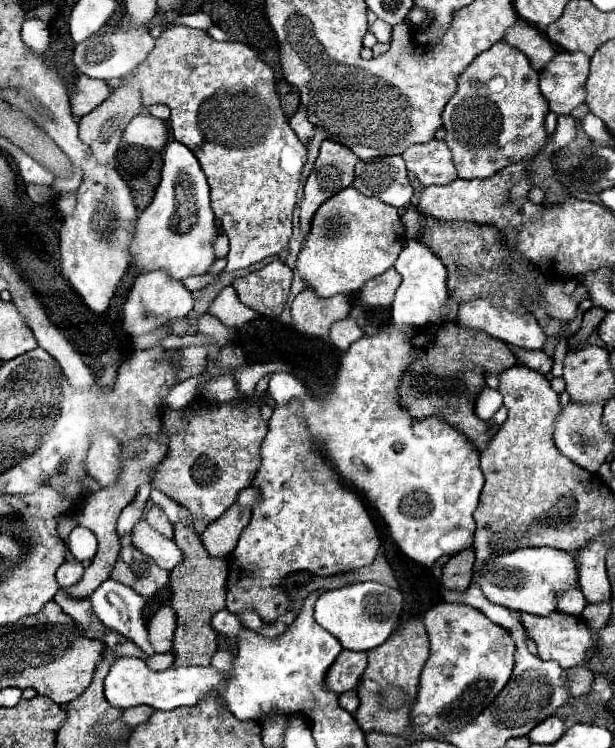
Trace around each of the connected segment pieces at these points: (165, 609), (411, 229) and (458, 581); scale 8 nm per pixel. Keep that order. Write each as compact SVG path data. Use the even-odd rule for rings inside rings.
M162 606L148 624L150 642L156 652L172 652L174 630L176 630L176 614L170 606Z
M410 208L402 214L402 224L406 228L408 238L414 238L414 236L420 234L420 214L414 208Z
M472 548L458 552L452 556L444 568L442 568L442 584L450 590L466 590L472 582L472 564L474 564L474 552Z

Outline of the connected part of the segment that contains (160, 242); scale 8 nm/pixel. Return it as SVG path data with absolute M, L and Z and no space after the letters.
M172 140L164 150L162 180L152 202L140 212L136 236L132 242L132 264L140 272L166 270L172 278L184 280L212 270L216 260L214 240L218 228L210 208L210 188L196 156L180 142Z

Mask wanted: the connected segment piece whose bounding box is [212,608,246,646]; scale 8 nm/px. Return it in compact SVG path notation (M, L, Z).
M224 608L224 610L220 610L220 612L216 612L212 616L212 628L216 630L216 634L226 636L226 640L230 640L232 644L238 646L238 634L242 634L242 630L246 626L242 624L242 620L240 620L238 614L232 614L232 612L228 612Z

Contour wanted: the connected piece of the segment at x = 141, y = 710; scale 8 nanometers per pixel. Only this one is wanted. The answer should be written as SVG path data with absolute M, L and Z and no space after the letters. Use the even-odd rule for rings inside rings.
M134 706L130 710L124 710L122 722L126 722L132 728L136 728L138 724L144 724L152 716L152 712L154 710L150 710L150 706Z

